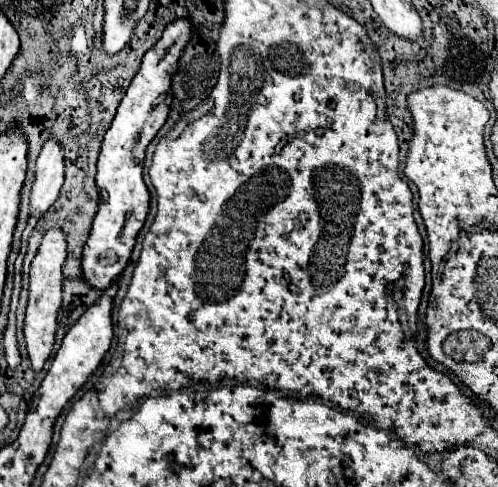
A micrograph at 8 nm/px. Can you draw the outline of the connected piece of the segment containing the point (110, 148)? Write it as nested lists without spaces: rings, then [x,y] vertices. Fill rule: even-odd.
[[[178,18],[166,26],[162,38],[144,54],[140,70],[134,76],[126,96],[122,98],[116,118],[102,140],[102,152],[98,158],[98,174],[96,174],[96,184],[100,192],[100,210],[94,218],[92,232],[84,246],[82,256],[84,278],[88,280],[90,286],[98,290],[106,290],[122,274],[134,248],[136,234],[144,226],[146,210],[150,206],[150,194],[142,178],[144,152],[168,118],[170,104],[174,100],[172,78],[178,70],[178,60],[190,36],[192,24],[188,18]]]

